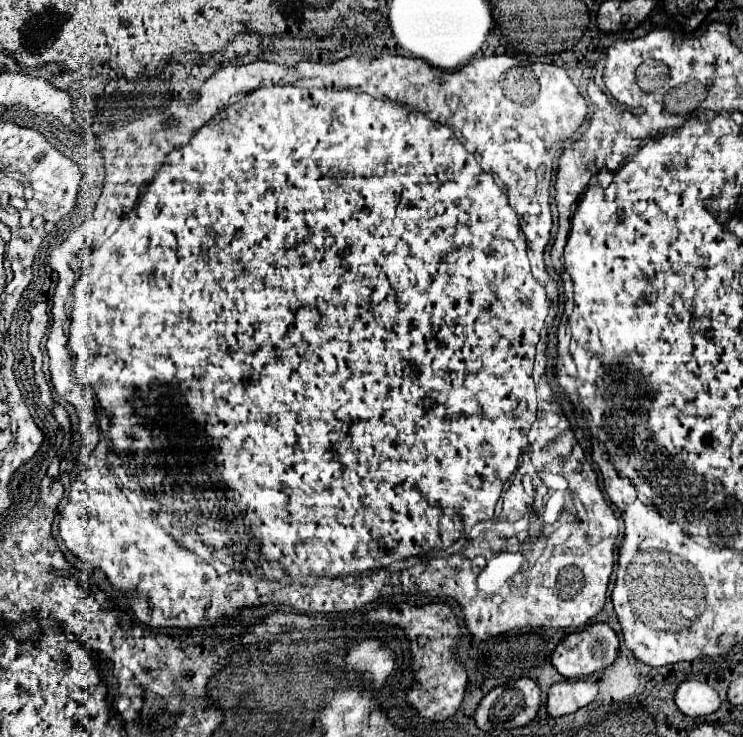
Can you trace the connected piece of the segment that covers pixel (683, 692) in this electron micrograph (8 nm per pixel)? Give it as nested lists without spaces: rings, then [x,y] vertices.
[[[683,681],[677,687],[673,699],[679,711],[687,717],[711,715],[721,705],[717,691],[711,689],[707,683],[699,683],[699,681]]]

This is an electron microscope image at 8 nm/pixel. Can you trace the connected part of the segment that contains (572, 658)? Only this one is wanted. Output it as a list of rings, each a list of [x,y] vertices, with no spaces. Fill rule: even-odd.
[[[597,623],[597,625],[589,625],[581,631],[567,635],[555,647],[551,663],[565,679],[577,679],[577,677],[585,677],[585,675],[591,675],[599,669],[607,669],[609,665],[613,665],[613,661],[617,657],[617,649],[619,649],[619,639],[617,639],[615,631],[605,623]]]

